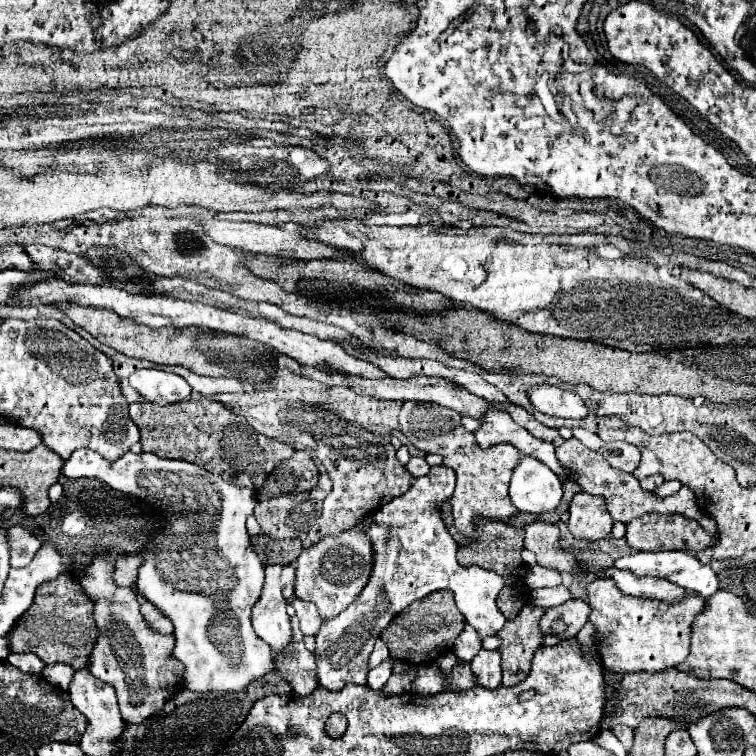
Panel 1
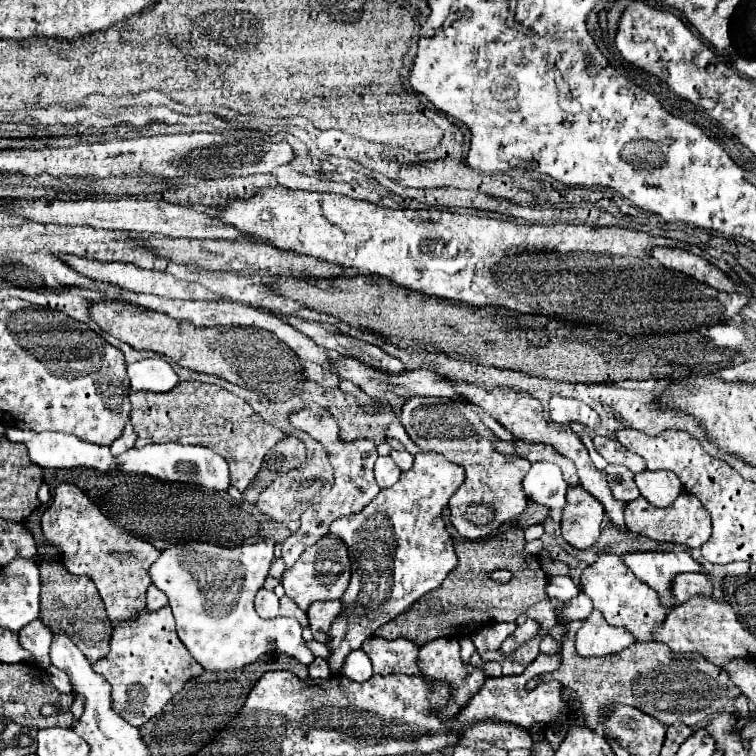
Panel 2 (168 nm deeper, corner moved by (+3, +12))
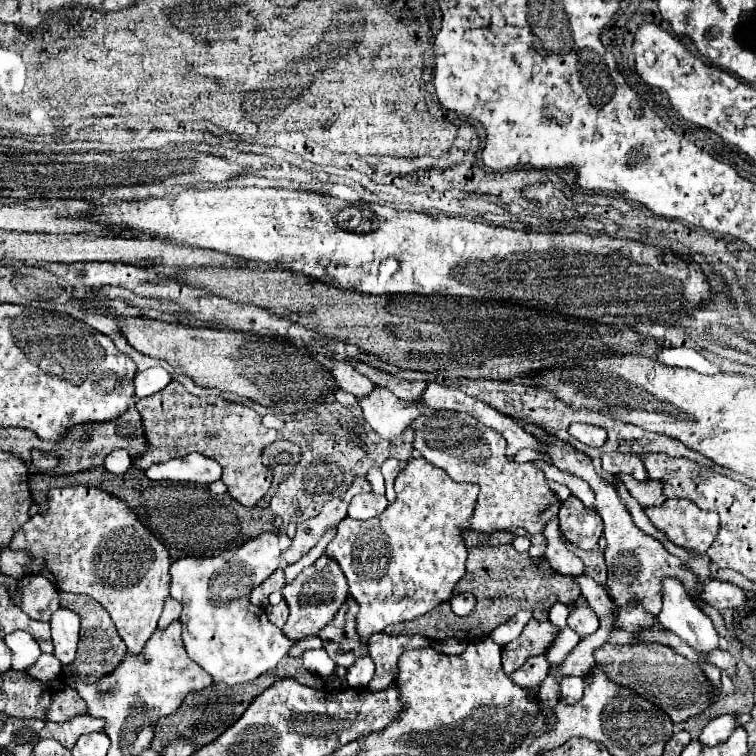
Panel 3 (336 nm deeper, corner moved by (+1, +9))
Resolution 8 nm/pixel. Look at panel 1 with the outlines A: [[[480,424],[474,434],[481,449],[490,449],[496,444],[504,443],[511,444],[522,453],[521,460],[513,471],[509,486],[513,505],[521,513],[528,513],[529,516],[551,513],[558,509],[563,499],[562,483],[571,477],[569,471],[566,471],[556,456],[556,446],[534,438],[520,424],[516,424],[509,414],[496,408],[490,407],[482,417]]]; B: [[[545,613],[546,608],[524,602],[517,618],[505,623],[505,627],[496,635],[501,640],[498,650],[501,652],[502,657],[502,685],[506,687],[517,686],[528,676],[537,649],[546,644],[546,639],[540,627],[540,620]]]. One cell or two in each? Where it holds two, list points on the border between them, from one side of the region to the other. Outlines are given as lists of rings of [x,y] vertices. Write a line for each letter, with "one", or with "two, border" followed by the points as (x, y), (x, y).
A: two, border (522, 455), (531, 455), (538, 459), (562, 482)
B: one

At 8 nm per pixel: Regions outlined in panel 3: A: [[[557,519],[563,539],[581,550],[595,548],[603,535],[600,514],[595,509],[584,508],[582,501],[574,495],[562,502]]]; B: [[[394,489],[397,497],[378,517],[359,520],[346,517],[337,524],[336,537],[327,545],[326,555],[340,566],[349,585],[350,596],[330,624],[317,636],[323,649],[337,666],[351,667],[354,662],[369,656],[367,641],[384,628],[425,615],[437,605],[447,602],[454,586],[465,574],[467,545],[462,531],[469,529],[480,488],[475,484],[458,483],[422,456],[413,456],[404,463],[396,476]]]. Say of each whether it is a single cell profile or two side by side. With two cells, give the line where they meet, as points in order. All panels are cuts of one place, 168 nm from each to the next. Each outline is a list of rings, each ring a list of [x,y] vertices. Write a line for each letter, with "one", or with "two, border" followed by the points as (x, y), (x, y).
A: one
B: two, border (349, 597), (359, 606), (356, 616), (356, 631), (366, 642)

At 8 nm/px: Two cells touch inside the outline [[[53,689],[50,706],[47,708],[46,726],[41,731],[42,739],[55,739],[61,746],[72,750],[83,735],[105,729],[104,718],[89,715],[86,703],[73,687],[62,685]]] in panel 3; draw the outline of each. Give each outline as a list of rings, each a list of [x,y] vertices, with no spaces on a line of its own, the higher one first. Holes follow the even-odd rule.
[[[62,685],[62,689],[53,689],[50,706],[47,708],[45,720],[53,723],[64,722],[75,715],[88,712],[86,703],[73,687]]]
[[[85,712],[82,715],[72,716],[64,722],[47,721],[46,726],[41,731],[41,738],[55,739],[60,742],[61,746],[72,750],[83,734],[103,731],[105,726],[104,718],[92,716]]]

